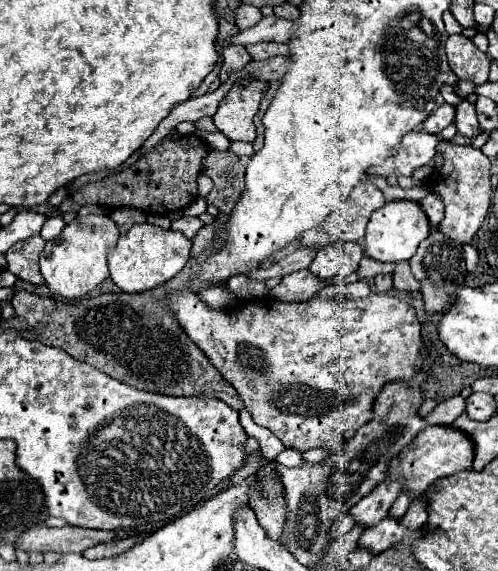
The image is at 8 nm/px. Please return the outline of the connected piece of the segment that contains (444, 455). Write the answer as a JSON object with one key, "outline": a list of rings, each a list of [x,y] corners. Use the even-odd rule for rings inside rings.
{"outline":[[[429,425],[415,437],[415,443],[409,443],[403,449],[403,455],[399,455],[395,463],[391,463],[391,467],[399,471],[387,473],[387,477],[395,479],[401,475],[403,489],[409,489],[411,495],[417,497],[437,479],[449,477],[463,469],[473,469],[473,459],[475,459],[475,443],[465,431],[459,431],[457,427],[451,427],[451,425]]]}

